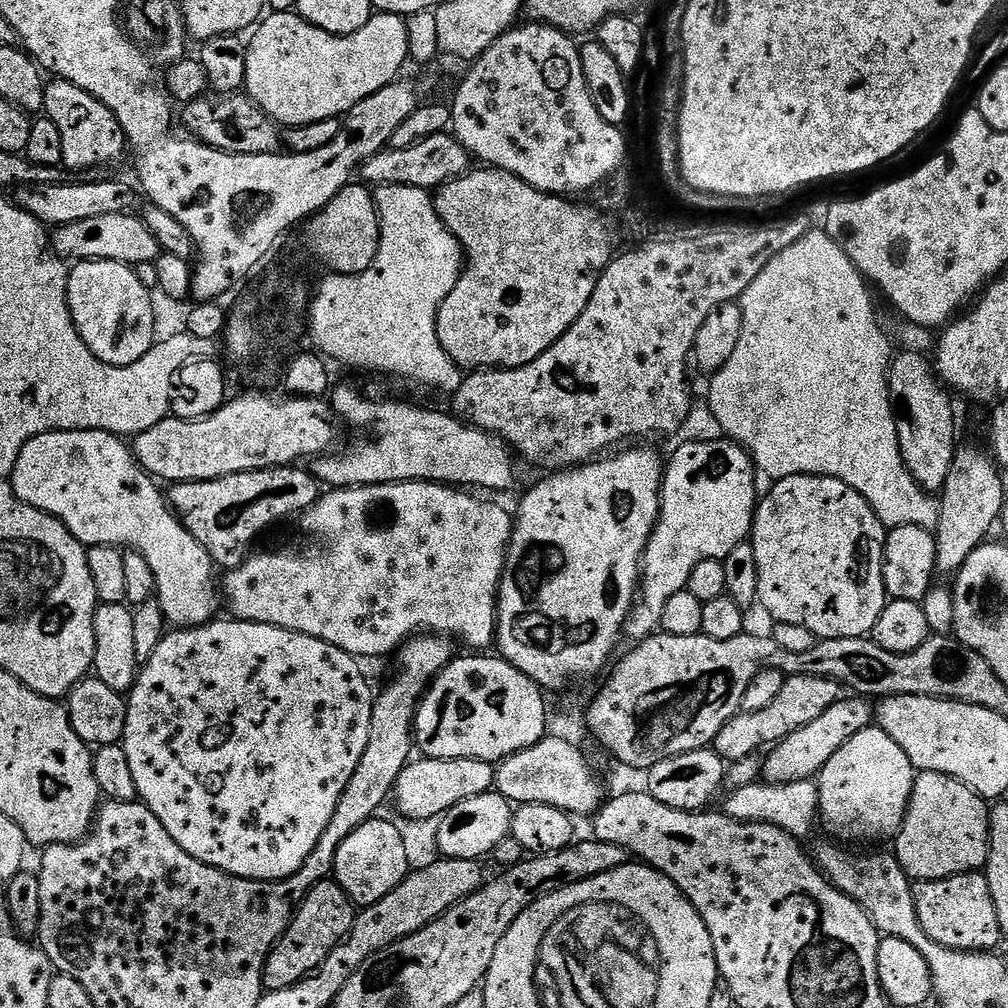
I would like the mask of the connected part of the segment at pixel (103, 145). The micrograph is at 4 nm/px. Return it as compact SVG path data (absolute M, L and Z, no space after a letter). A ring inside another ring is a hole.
M56 78L45 83L43 115L52 120L54 126L58 126L58 134L62 134L65 169L84 172L87 168L100 168L126 152L124 131L115 114L102 102L98 102L98 98L86 94L86 90L70 82Z

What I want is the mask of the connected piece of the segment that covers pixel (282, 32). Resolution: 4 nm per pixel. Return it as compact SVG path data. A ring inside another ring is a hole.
M295 11L272 12L255 25L252 41L246 44L246 78L244 88L247 95L277 125L293 128L310 122L322 122L322 118L343 118L362 98L370 98L378 90L393 83L401 75L404 63L409 63L408 25L405 17L389 12L374 14L362 30L345 36L335 36L310 22L306 22Z

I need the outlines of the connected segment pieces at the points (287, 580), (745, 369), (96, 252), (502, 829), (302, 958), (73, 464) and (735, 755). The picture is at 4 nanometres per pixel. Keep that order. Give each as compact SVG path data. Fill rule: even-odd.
M404 480L401 484L366 484L358 488L333 488L325 491L320 499L303 513L299 521L300 528L312 539L312 545L305 552L292 552L289 556L279 556L268 552L265 556L253 555L251 558L231 569L222 580L222 596L228 599L228 608L238 620L249 620L255 624L269 624L322 642L338 646L338 650L351 656L384 656L395 653L405 640L413 639L417 634L435 634L453 641L461 640L469 644L472 650L488 650L493 647L496 638L496 598L500 595L500 579L504 577L504 563L508 557L508 544L512 540L514 516L500 504L491 504L488 500L479 500L471 491L456 486L433 484L430 480ZM384 507L388 512L396 512L389 524L376 524L376 508Z
M810 230L794 246L786 246L782 254L778 254L754 278L752 285L745 290L738 303L742 310L742 334L738 338L738 346L734 346L734 354L725 362L718 371L711 373L708 384L708 408L716 419L716 424L721 428L723 435L735 444L741 444L751 455L756 471L761 477L769 476L769 481L784 480L788 476L829 476L844 480L876 512L876 517L884 524L885 529L900 526L914 526L935 529L940 513L940 502L935 495L929 494L914 482L910 470L904 465L898 442L896 429L896 413L892 411L888 394L888 369L894 359L892 340L884 333L880 320L876 317L876 304L868 293L869 285L854 265L850 258L838 245L831 240L823 230Z
M101 214L99 218L61 224L51 233L50 240L56 255L68 262L109 260L135 266L155 264L156 259L162 255L158 238L150 234L143 219L136 214Z
M495 790L458 802L458 806L446 810L435 821L436 848L440 851L437 853L450 860L483 861L483 856L490 855L504 839L509 839L513 811L510 801Z
M335 879L323 880L309 890L307 898L296 909L284 937L278 941L264 964L264 987L267 991L282 990L294 986L305 976L315 972L327 956L340 945L344 935L352 928L354 905L336 883Z
M70 430L38 434L22 446L10 483L22 502L58 518L70 530L79 544L88 548L108 546L135 550L150 566L156 590L154 599L160 604L160 614L173 629L199 628L217 615L218 584L212 581L214 565L208 551L184 528L172 511L165 493L159 492L157 481L145 472L136 460L133 449L112 432L102 430Z
M789 676L785 679L778 698L774 698L770 706L753 712L739 711L730 717L722 730L718 730L714 750L725 762L735 762L763 753L794 734L794 730L802 730L802 726L810 726L814 718L826 714L826 710L830 710L830 706L834 706L841 699L840 692L842 693L841 685L834 680L817 676Z

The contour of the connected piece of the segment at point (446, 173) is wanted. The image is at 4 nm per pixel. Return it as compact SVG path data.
M451 134L431 136L409 148L393 148L374 154L367 160L358 173L359 179L368 186L414 186L415 188L439 189L449 180L457 180L470 168L470 157L467 150Z

